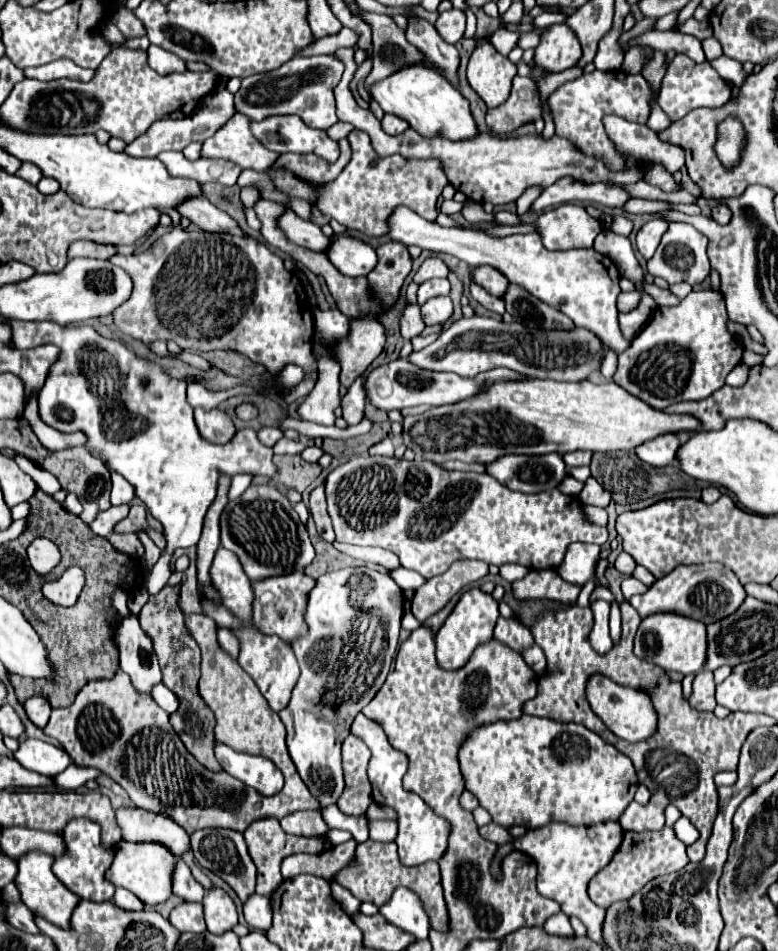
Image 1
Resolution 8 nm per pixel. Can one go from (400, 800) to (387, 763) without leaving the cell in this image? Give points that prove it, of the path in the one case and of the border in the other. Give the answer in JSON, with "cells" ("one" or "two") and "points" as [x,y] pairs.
{"cells":"one","points":[[390,782]]}

